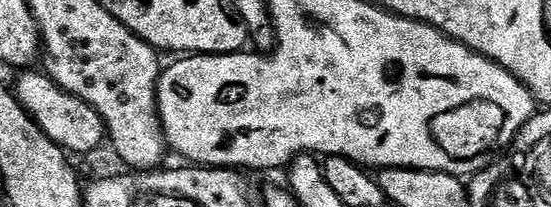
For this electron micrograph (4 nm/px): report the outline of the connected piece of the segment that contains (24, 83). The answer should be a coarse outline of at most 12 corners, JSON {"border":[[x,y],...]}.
{"border":[[34,69],[16,94],[47,137],[86,155],[104,143],[96,109]]}

